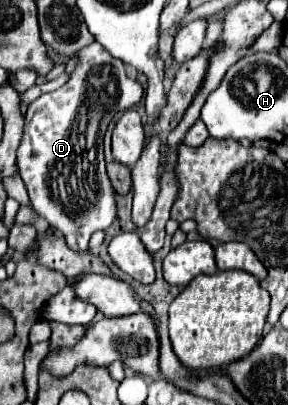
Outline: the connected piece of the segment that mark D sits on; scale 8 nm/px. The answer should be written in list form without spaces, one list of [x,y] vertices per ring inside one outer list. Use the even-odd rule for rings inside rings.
[[[99,43],[87,45],[77,53],[77,57],[79,65],[63,87],[45,93],[29,103],[25,135],[17,151],[17,167],[21,179],[29,189],[33,211],[37,211],[51,227],[59,229],[73,251],[85,251],[89,237],[99,229],[107,229],[117,219],[115,189],[111,187],[105,173],[103,133],[107,131],[107,125],[115,113],[119,113],[121,109],[129,109],[141,101],[143,87],[135,79],[127,77],[123,61],[111,57]]]

